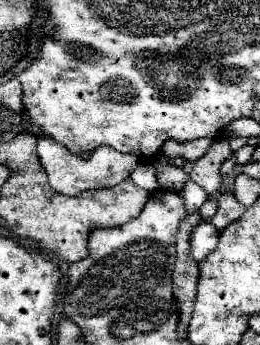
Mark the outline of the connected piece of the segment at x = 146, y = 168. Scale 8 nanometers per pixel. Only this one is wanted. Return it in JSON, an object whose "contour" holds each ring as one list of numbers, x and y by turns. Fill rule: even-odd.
{"contour":[[138,164,138,166,134,168,134,172,130,174,130,180,132,180,136,186,144,188,146,192,154,192,154,190,160,188,160,186,158,186,158,178,156,178,156,170,154,170,152,164]]}

